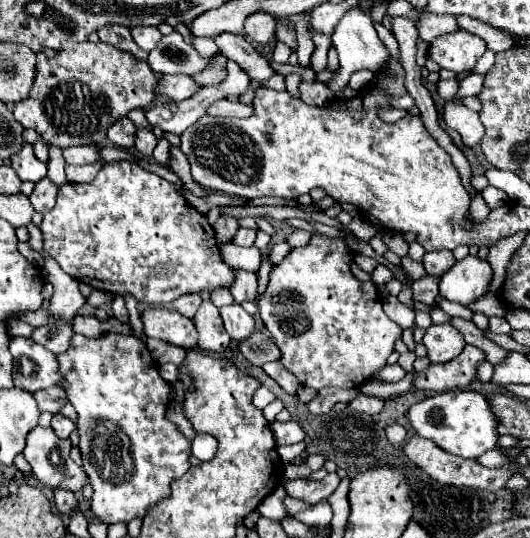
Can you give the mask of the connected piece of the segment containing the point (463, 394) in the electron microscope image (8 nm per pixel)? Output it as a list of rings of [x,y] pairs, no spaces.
[[[447,391],[427,397],[415,403],[407,417],[419,437],[429,439],[443,451],[465,459],[479,459],[483,453],[493,449],[499,439],[497,421],[487,403],[487,397],[475,391]]]

